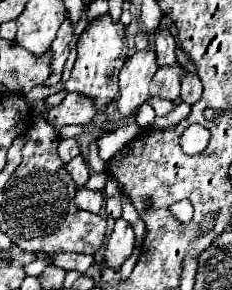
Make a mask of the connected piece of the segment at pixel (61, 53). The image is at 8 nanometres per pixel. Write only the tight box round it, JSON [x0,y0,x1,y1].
[45,16,75,84]

